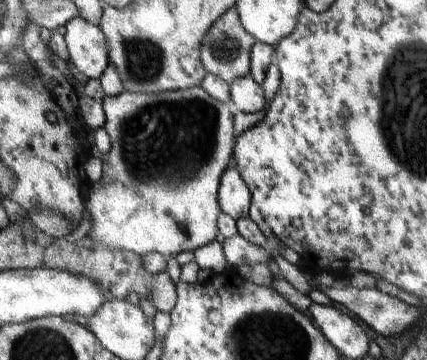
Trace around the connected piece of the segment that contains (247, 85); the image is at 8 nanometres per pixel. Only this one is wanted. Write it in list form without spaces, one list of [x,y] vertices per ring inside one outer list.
[[[251,76],[238,77],[230,83],[234,111],[259,113],[264,110],[263,88]]]

